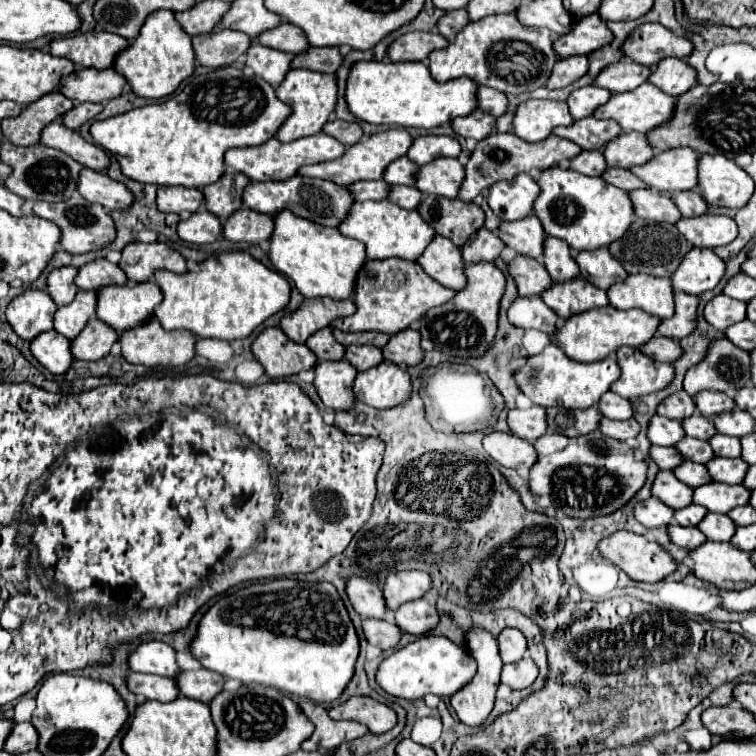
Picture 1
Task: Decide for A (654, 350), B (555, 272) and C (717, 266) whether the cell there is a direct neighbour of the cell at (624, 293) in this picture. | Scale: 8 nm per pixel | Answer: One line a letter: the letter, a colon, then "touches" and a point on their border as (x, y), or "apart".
A: apart
B: apart
C: touches (671, 285)

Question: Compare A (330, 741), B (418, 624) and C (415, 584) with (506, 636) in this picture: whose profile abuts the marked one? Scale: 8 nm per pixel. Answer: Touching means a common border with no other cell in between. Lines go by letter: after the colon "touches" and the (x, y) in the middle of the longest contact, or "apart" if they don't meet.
A: apart
B: apart
C: apart

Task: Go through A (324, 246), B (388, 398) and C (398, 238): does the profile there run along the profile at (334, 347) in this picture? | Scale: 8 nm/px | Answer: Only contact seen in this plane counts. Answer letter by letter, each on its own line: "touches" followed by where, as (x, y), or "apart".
A: apart
B: apart
C: apart

